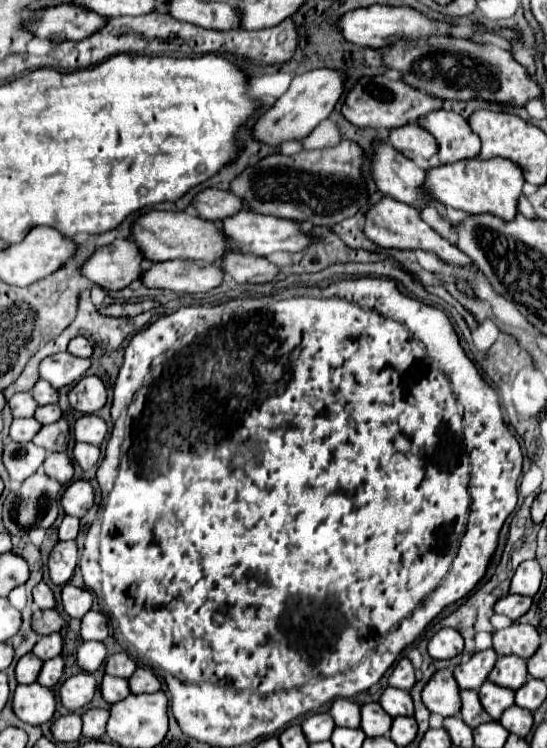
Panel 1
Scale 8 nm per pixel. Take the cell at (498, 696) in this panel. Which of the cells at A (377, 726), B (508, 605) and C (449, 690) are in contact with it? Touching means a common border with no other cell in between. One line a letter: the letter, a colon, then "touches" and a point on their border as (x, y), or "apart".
A: apart
B: apart
C: apart

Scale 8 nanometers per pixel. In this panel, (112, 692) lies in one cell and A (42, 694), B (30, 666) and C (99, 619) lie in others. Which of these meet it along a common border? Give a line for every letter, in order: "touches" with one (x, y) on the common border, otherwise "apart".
A: apart
B: apart
C: apart

